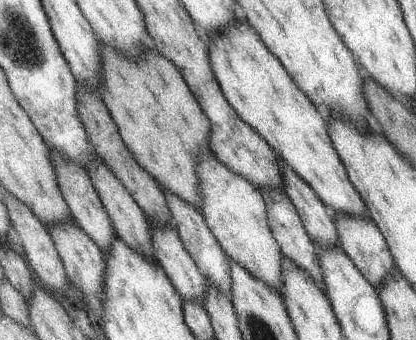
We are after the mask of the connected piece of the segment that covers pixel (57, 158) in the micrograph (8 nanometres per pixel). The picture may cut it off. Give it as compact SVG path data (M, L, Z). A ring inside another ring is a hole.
M54 149L49 150L49 155L53 161L55 175L57 176L58 186L60 187L63 199L69 206L73 220L79 227L103 250L104 254L109 249L112 239L116 236L108 213L105 211L104 205L93 187L91 178L84 167L79 164L70 163L59 155Z

